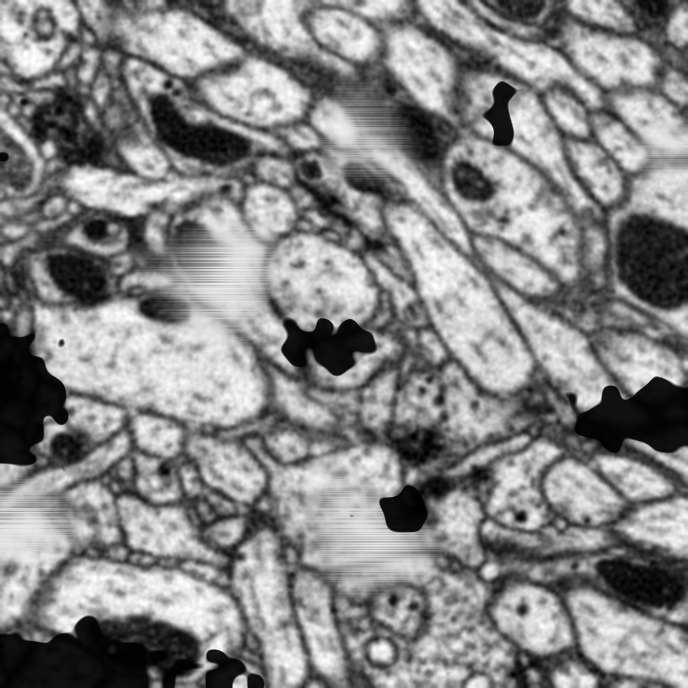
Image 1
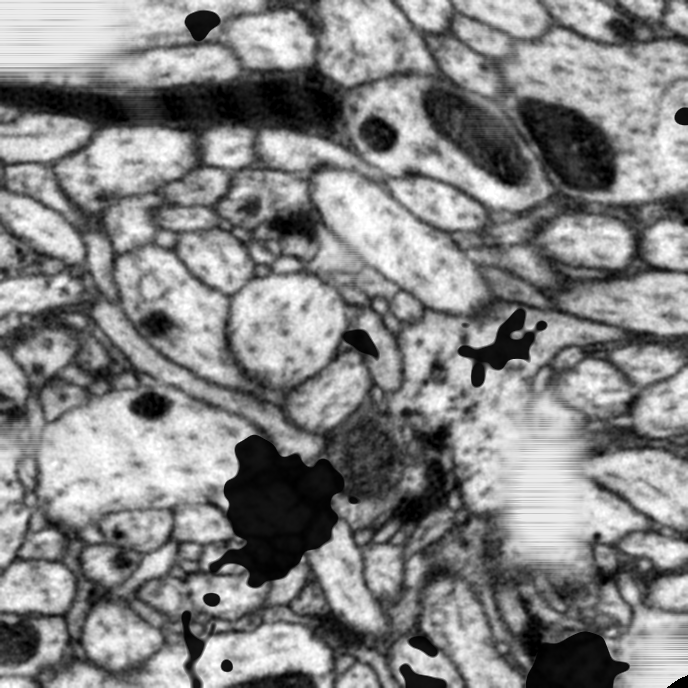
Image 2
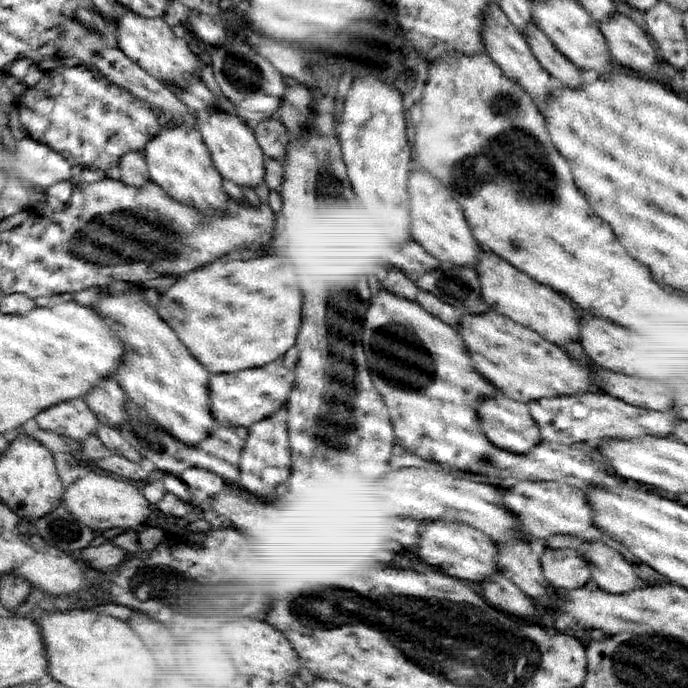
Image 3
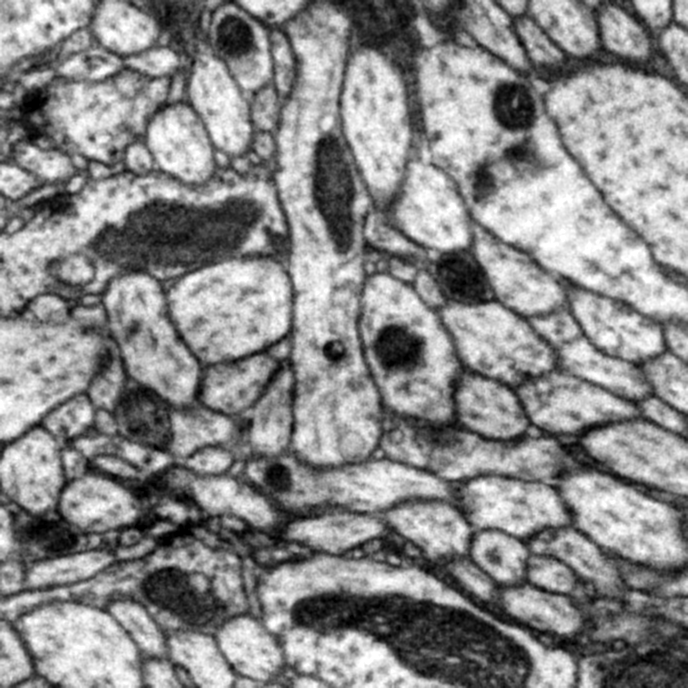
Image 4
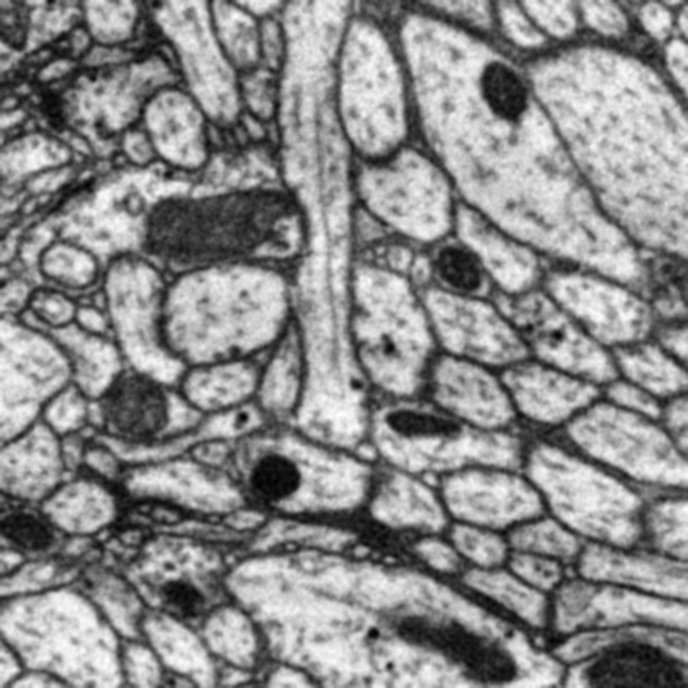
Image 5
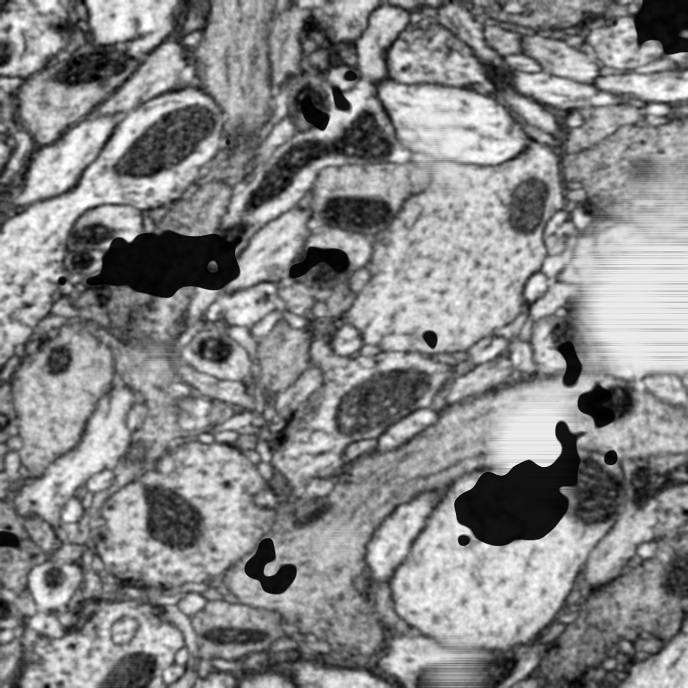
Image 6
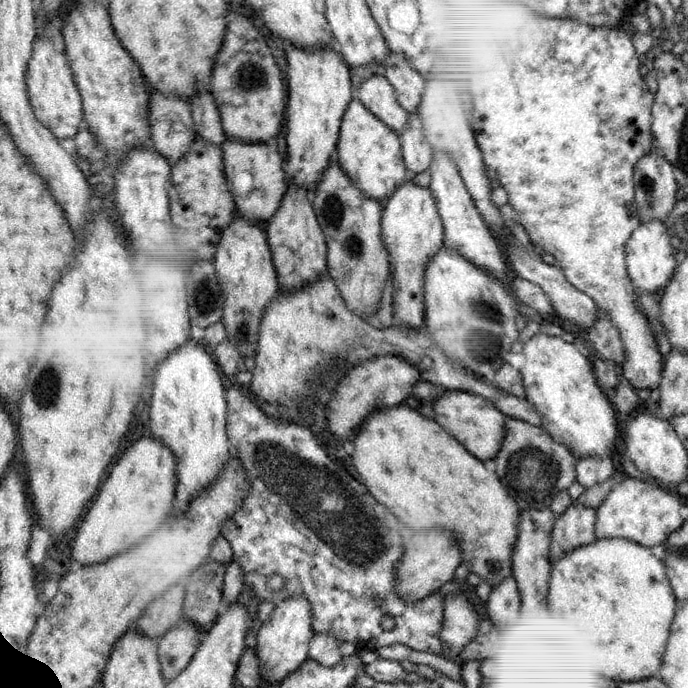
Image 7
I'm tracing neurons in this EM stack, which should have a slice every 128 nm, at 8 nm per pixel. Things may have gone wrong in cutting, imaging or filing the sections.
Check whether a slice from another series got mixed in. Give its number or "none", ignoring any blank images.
6

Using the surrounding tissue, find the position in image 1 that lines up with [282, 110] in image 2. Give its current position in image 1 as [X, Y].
[367, 97]

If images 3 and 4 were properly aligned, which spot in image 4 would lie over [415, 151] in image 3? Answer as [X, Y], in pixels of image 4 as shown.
[422, 154]

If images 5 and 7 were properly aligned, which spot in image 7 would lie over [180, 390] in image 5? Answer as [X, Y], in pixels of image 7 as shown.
[492, 439]

